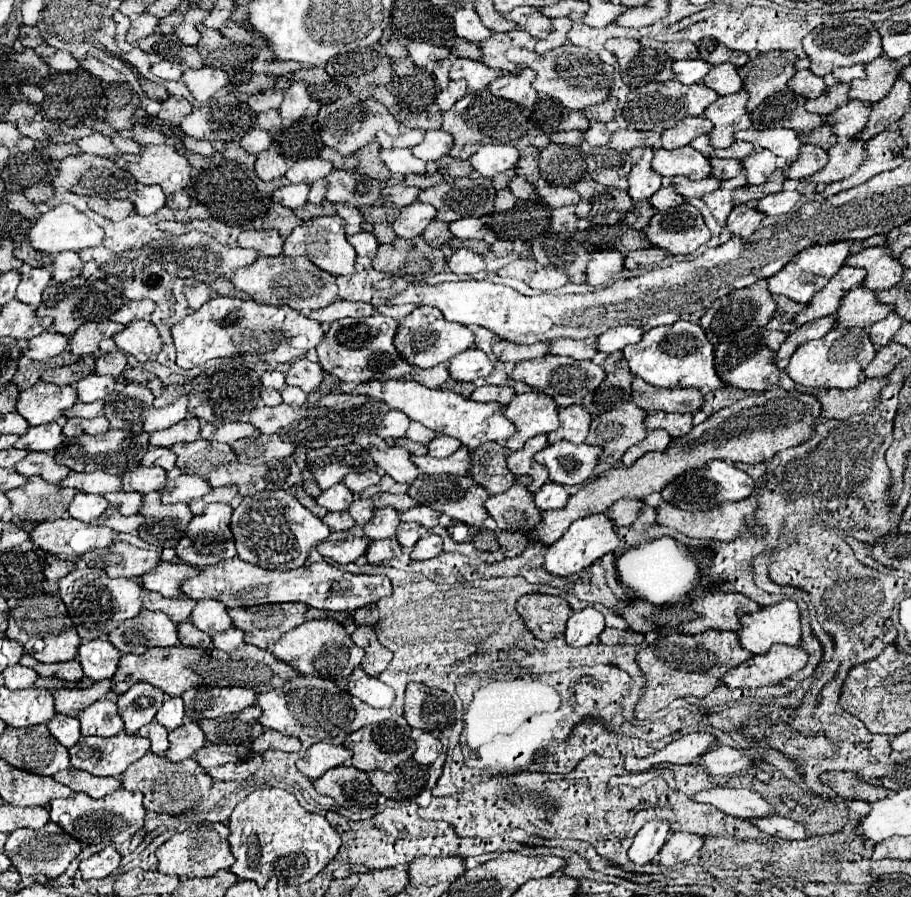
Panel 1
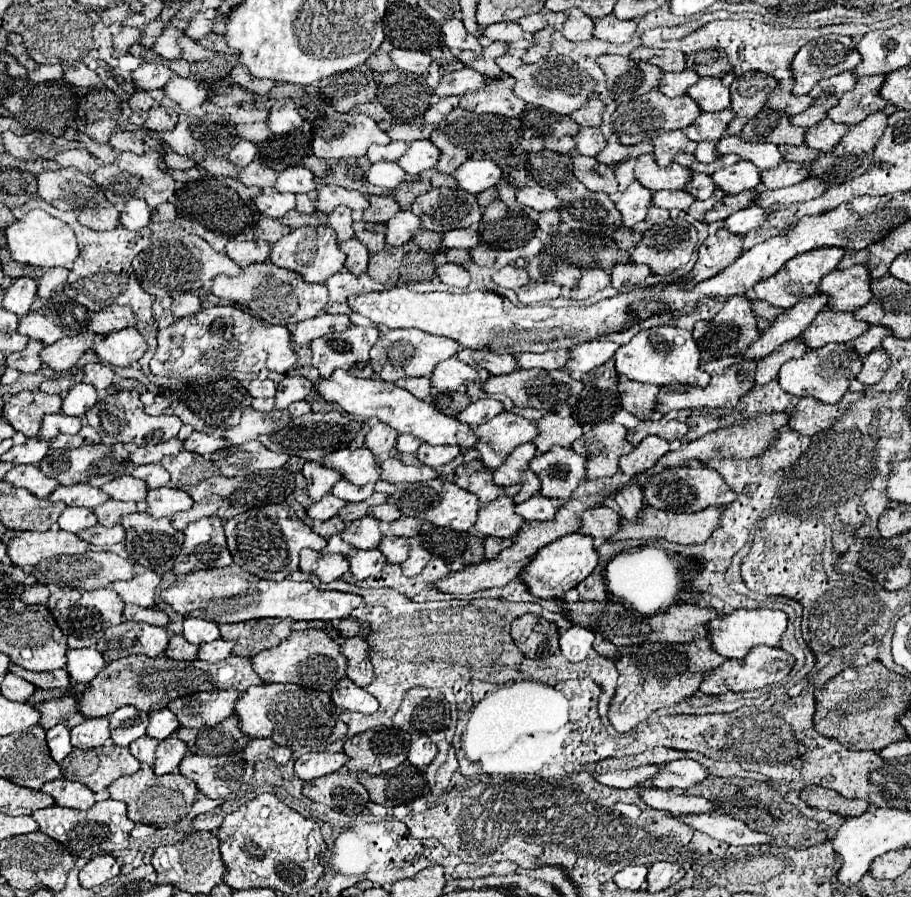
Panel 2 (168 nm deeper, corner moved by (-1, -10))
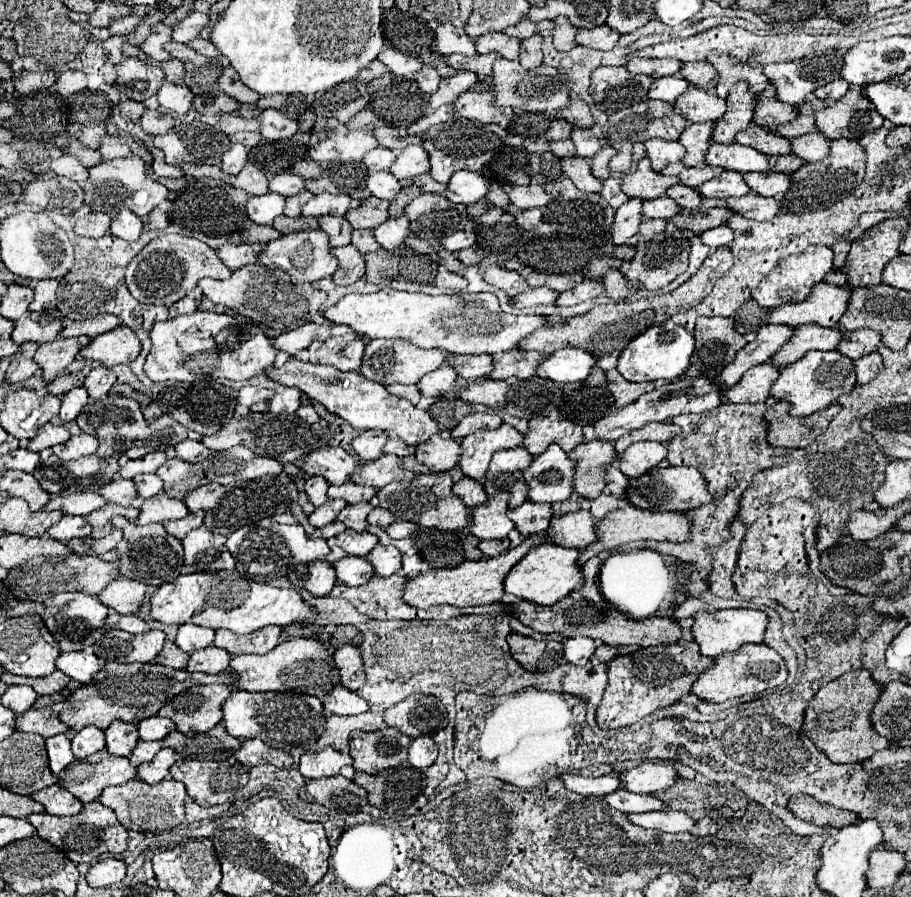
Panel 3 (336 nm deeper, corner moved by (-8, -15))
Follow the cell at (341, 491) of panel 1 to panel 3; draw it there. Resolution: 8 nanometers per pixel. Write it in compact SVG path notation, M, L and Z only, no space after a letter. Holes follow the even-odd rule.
M329 499L325 505L317 507L317 509L309 515L309 523L311 523L313 527L319 527L319 529L321 529L321 527L333 523L333 521L337 519L339 511L341 511L345 505L347 505L347 503L345 503L343 499Z

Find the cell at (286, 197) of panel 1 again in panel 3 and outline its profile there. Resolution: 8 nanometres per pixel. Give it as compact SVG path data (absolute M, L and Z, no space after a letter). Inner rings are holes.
M275 193L251 197L247 201L247 215L251 221L255 221L259 225L271 225L275 221L275 217L283 215L285 201L287 199L283 195L275 195Z

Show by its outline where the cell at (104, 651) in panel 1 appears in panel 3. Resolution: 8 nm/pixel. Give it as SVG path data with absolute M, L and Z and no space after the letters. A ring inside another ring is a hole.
M75 651L75 653L61 653L57 659L57 669L67 673L71 679L89 685L101 667L95 653Z

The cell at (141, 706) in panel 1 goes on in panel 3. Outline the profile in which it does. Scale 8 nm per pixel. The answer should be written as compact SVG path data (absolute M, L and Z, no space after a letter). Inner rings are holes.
M121 719L113 721L107 729L107 751L127 757L131 755L131 751L135 749L137 741L139 741L139 731L137 731L137 723L125 723Z

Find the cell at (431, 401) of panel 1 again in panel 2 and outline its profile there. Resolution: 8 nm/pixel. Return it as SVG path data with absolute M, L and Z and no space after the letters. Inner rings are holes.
M336 370L332 378L320 378L318 382L314 382L314 388L326 402L338 404L344 412L362 418L378 418L400 434L412 434L426 444L456 444L468 450L478 442L478 436L474 434L472 426L442 414L432 404L422 402L414 398L408 390L398 388L394 382L384 382L378 378L356 378L352 374L346 374L344 370Z

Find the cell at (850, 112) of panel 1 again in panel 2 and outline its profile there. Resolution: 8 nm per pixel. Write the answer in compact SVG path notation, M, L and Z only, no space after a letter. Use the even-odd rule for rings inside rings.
M824 118L822 122L818 122L816 126L808 128L804 132L804 144L808 148L814 148L814 150L820 150L820 152L826 152L830 148L834 148L840 138L844 136L844 132L848 130L848 126L842 126L842 124L834 124L832 120Z

